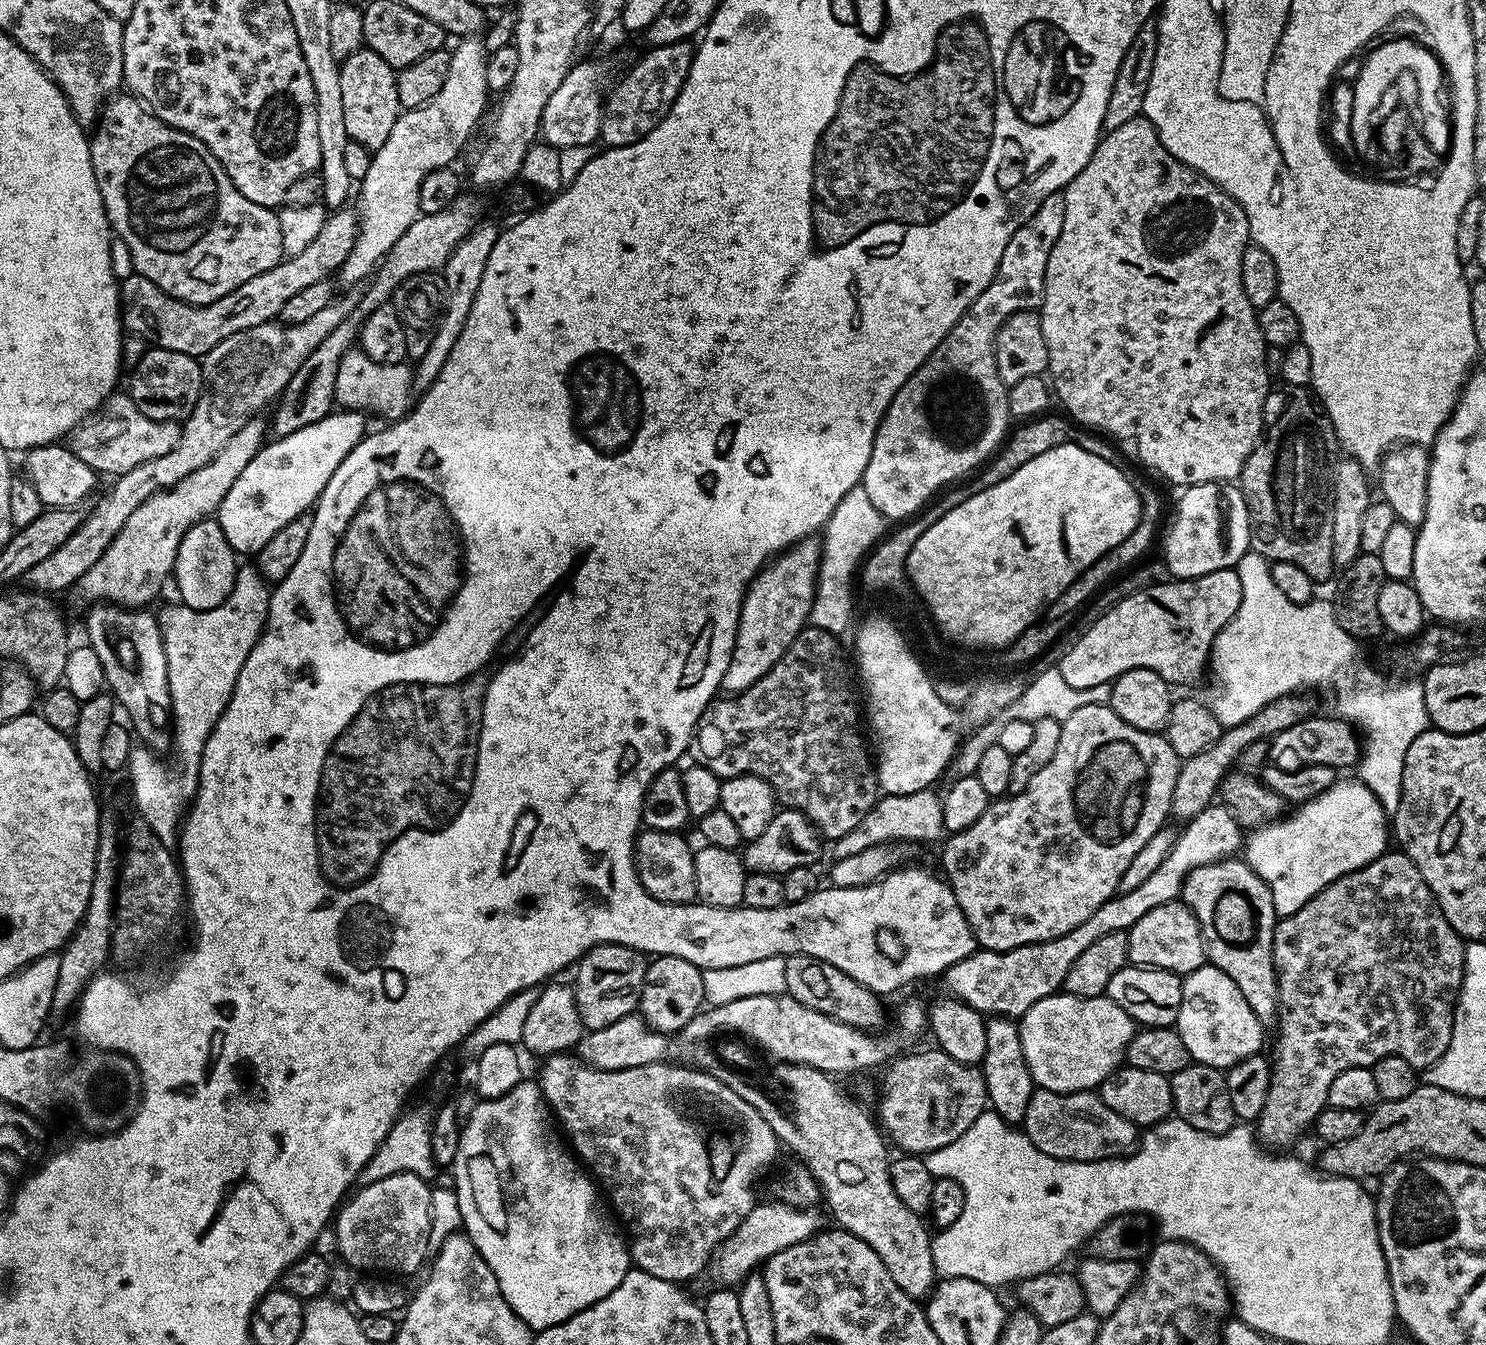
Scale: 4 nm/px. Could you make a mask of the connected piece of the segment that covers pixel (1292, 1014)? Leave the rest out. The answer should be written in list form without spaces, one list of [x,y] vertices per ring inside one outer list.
[[[1389,850],[1379,856],[1374,862],[1363,864],[1358,870],[1348,872],[1342,878],[1332,880],[1317,896],[1310,898],[1302,910],[1281,915],[1276,921],[1274,930],[1274,966],[1278,982],[1278,1019],[1274,1024],[1276,1032],[1276,1057],[1271,1057],[1272,1085],[1270,1094],[1266,1096],[1266,1106],[1260,1119],[1255,1121],[1254,1131],[1261,1145],[1272,1150],[1284,1150],[1287,1144],[1292,1144],[1304,1131],[1309,1131],[1315,1125],[1316,1115],[1328,1107],[1328,1095],[1334,1078],[1342,1074],[1342,1070],[1351,1068],[1371,1068],[1387,1056],[1401,1056],[1410,1062],[1417,1070],[1431,1069],[1438,1063],[1442,1054],[1450,1046],[1452,1037],[1452,1019],[1456,1017],[1456,1002],[1462,982],[1464,981],[1464,949],[1465,941],[1446,922],[1446,914],[1436,901],[1436,895],[1426,886],[1418,866],[1407,854],[1399,850]]]

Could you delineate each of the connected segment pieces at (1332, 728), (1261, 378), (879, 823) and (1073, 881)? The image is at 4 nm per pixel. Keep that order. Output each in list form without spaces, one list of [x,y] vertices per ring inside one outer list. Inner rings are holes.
[[[1313,714],[1306,720],[1299,720],[1294,726],[1282,730],[1271,737],[1268,745],[1268,759],[1271,767],[1283,772],[1297,772],[1310,766],[1330,766],[1343,770],[1359,765],[1362,751],[1362,740],[1357,729],[1346,720],[1335,714],[1319,716]]]
[[[1142,114],[1130,118],[1130,122],[1118,126],[1118,130],[1101,135],[1090,162],[1086,162],[1081,172],[1063,189],[1062,195],[1066,202],[1066,218],[1062,222],[1062,234],[1058,234],[1058,242],[1054,242],[1054,250],[1050,250],[1050,262],[1046,262],[1044,301],[1038,309],[1042,338],[1046,338],[1048,351],[1047,375],[1055,399],[1064,403],[1063,411],[1077,425],[1095,430],[1113,441],[1124,440],[1125,446],[1146,467],[1153,468],[1162,479],[1172,484],[1187,486],[1235,481],[1266,427],[1270,391],[1264,353],[1266,345],[1258,326],[1257,309],[1250,306],[1250,298],[1246,298],[1246,290],[1242,290],[1242,254],[1250,243],[1242,206],[1213,180],[1178,162],[1178,158],[1162,146],[1158,130],[1154,130]]]
[[[933,789],[915,791],[906,795],[883,795],[877,799],[875,807],[868,812],[866,818],[854,830],[833,841],[831,857],[835,860],[848,858],[870,846],[900,842],[900,839],[914,842],[941,841],[945,837],[944,819],[942,818],[943,799]]]
[[[1107,703],[1087,704],[1074,710],[1074,714],[1070,714],[1070,718],[1062,722],[1062,738],[1053,760],[1042,766],[1042,770],[1034,774],[1031,782],[1026,782],[1026,790],[993,799],[982,818],[974,822],[974,826],[970,826],[965,832],[951,833],[943,841],[944,853],[940,856],[944,863],[943,875],[952,888],[954,898],[958,898],[958,906],[962,906],[962,914],[966,914],[966,922],[976,936],[977,945],[989,952],[1005,952],[1027,944],[1045,944],[1047,940],[1065,936],[1070,930],[1074,930],[1074,926],[1082,926],[1082,922],[1086,922],[1086,918],[1090,918],[1090,914],[1094,914],[1098,906],[1117,895],[1122,874],[1126,874],[1126,866],[1134,862],[1134,854],[1138,854],[1138,850],[1142,850],[1142,846],[1146,846],[1146,842],[1150,842],[1150,838],[1154,838],[1154,834],[1165,827],[1167,820],[1164,819],[1169,819],[1174,782],[1178,782],[1181,763],[1180,757],[1174,754],[1174,750],[1170,750],[1170,742],[1163,735],[1143,732],[1122,722],[1122,718],[1118,718],[1118,714],[1114,714]]]

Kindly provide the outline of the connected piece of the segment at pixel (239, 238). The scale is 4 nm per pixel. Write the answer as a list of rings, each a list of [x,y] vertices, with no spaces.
[[[131,94],[113,96],[104,105],[94,131],[96,133],[91,133],[90,136],[92,169],[94,170],[94,178],[98,182],[98,190],[102,194],[108,222],[112,226],[113,233],[120,236],[126,242],[126,246],[130,246],[130,258],[134,258],[137,273],[150,278],[150,282],[154,282],[154,286],[166,290],[166,294],[184,300],[187,304],[209,304],[226,294],[230,294],[230,290],[242,286],[242,282],[250,282],[250,278],[255,278],[257,274],[262,274],[280,263],[285,253],[277,213],[273,209],[258,206],[254,202],[250,202],[250,198],[243,196],[234,186],[234,182],[230,182],[230,178],[224,167],[218,162],[218,158],[214,158],[214,154],[210,154],[210,150],[205,144],[198,142],[198,138],[194,138],[177,128],[171,128],[169,124],[158,119],[153,112],[149,112],[145,108],[143,100],[137,100]]]

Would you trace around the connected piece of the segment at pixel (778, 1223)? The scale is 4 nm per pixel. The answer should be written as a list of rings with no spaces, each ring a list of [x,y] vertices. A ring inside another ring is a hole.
[[[783,1202],[775,1203],[753,1204],[751,1214],[737,1226],[734,1234],[730,1234],[730,1238],[726,1238],[716,1249],[706,1269],[706,1277],[708,1276],[712,1286],[721,1288],[739,1286],[757,1266],[763,1265],[771,1256],[790,1246],[806,1242],[825,1227],[819,1207],[795,1208]]]

